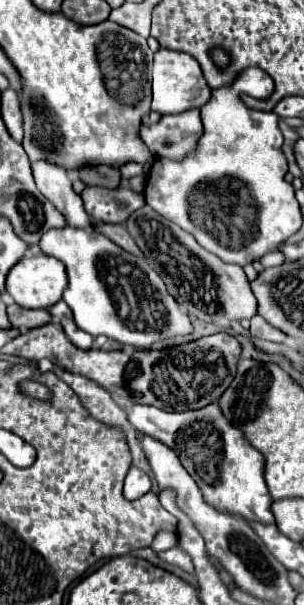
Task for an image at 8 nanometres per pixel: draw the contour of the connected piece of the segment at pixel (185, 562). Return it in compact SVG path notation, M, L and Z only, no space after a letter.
M170 549L170 551L164 551L164 553L158 553L162 559L168 559L168 563L174 563L178 567L182 567L184 571L188 573L194 573L194 565L192 565L192 559L186 551L182 549Z

